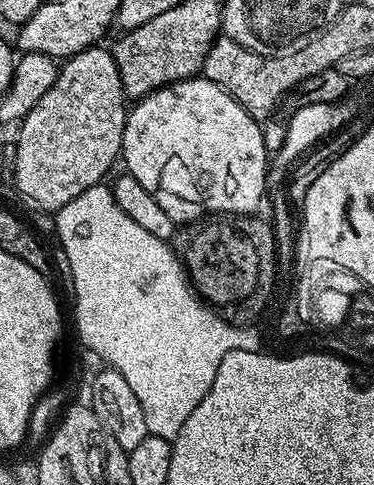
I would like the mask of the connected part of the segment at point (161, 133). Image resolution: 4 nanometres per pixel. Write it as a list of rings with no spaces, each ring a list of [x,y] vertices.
[[[193,77],[183,79],[180,82],[172,82],[169,85],[153,91],[151,94],[144,96],[139,102],[127,112],[127,119],[124,127],[124,141],[122,150],[122,163],[124,161],[127,174],[134,177],[150,193],[155,201],[166,209],[166,217],[170,217],[178,225],[187,225],[193,221],[199,221],[209,213],[231,213],[233,215],[251,215],[257,209],[260,199],[265,198],[265,179],[270,162],[270,153],[264,148],[264,133],[261,124],[238,105],[224,90],[218,85],[214,85],[209,79],[203,77]]]

